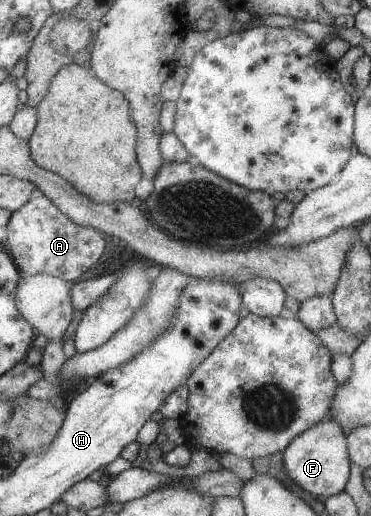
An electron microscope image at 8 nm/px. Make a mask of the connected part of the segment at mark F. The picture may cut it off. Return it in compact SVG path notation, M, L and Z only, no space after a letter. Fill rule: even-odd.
M324 418L296 435L282 451L281 459L283 470L288 478L312 496L328 498L330 495L343 491L350 478L347 439L340 424L336 424L336 420L330 420L330 418Z

